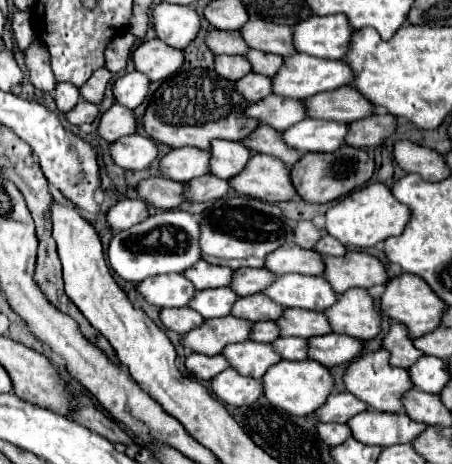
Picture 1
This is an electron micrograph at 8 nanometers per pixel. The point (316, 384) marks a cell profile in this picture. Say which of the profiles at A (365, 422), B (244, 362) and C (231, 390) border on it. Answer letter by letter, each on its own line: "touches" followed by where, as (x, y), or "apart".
A: apart
B: touches (269, 368)
C: touches (262, 386)

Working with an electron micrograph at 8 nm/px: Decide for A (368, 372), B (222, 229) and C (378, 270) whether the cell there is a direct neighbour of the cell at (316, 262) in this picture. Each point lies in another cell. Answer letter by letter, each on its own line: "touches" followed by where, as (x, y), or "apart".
A: apart
B: touches (273, 251)
C: touches (323, 265)

